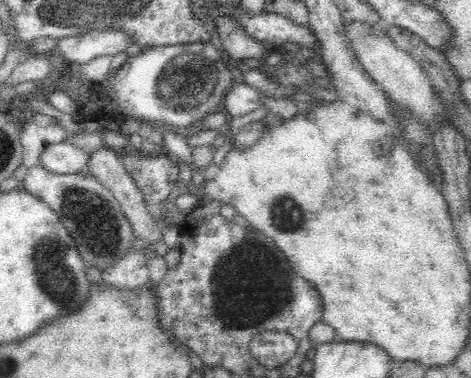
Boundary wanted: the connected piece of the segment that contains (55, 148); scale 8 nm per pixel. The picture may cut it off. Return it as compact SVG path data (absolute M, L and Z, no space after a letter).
M69 141L47 145L38 159L42 167L56 175L78 173L87 165L86 153Z

